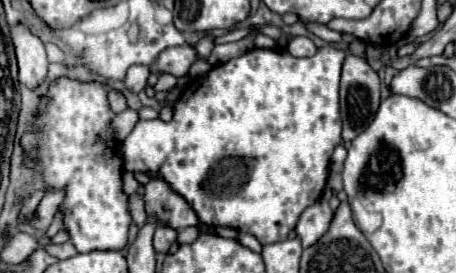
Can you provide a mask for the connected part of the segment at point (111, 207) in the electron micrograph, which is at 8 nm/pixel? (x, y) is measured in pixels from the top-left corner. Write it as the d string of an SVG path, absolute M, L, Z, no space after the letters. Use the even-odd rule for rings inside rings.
M59 79L49 87L49 107L47 113L37 117L41 125L39 135L25 135L21 145L25 151L35 147L41 149L41 171L45 173L47 183L57 189L67 189L67 197L63 201L65 209L65 229L71 233L71 243L79 253L89 253L95 249L103 251L121 251L127 245L127 233L131 225L131 217L127 211L127 195L123 193L121 181L121 147L111 137L111 119L115 113L107 105L107 89L101 83L81 83L77 79Z

